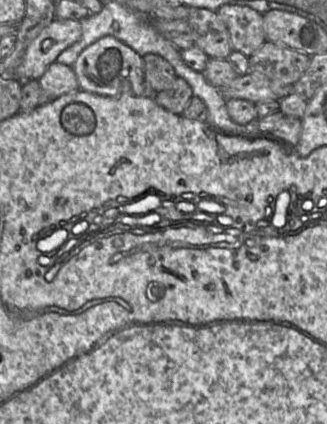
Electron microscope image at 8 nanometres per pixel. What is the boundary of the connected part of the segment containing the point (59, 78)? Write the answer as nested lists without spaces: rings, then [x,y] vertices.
[[[58,62],[52,63],[38,82],[40,84],[39,106],[80,89],[72,67]]]

